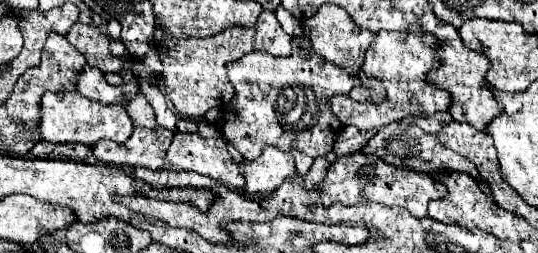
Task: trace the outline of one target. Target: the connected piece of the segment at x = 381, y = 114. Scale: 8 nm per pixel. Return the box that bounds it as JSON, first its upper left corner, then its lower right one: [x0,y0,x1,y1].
[331,30,451,130]

